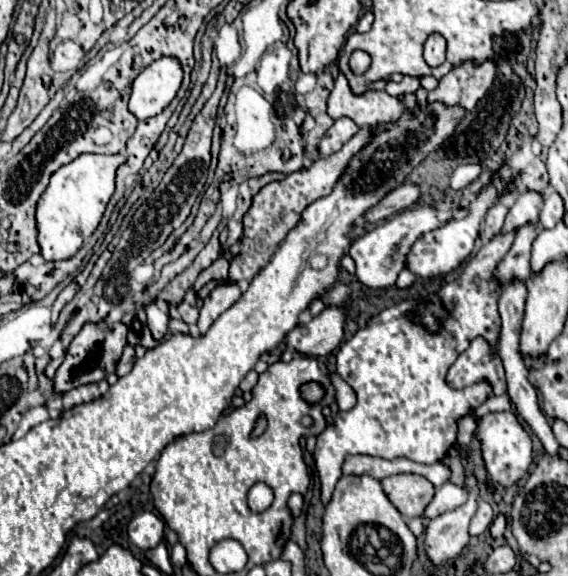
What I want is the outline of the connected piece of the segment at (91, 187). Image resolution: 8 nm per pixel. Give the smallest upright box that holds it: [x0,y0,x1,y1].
[36,154,126,260]

